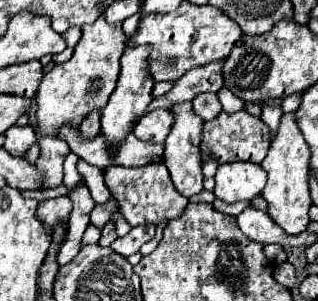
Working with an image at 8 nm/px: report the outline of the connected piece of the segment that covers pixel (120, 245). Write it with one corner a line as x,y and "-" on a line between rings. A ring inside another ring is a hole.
154,225
134,227
126,237
118,237
110,247
112,247
116,253
120,253
120,255
130,257
132,253
140,251
140,247
142,247
144,243
148,243
148,241
154,237
154,231
156,231

